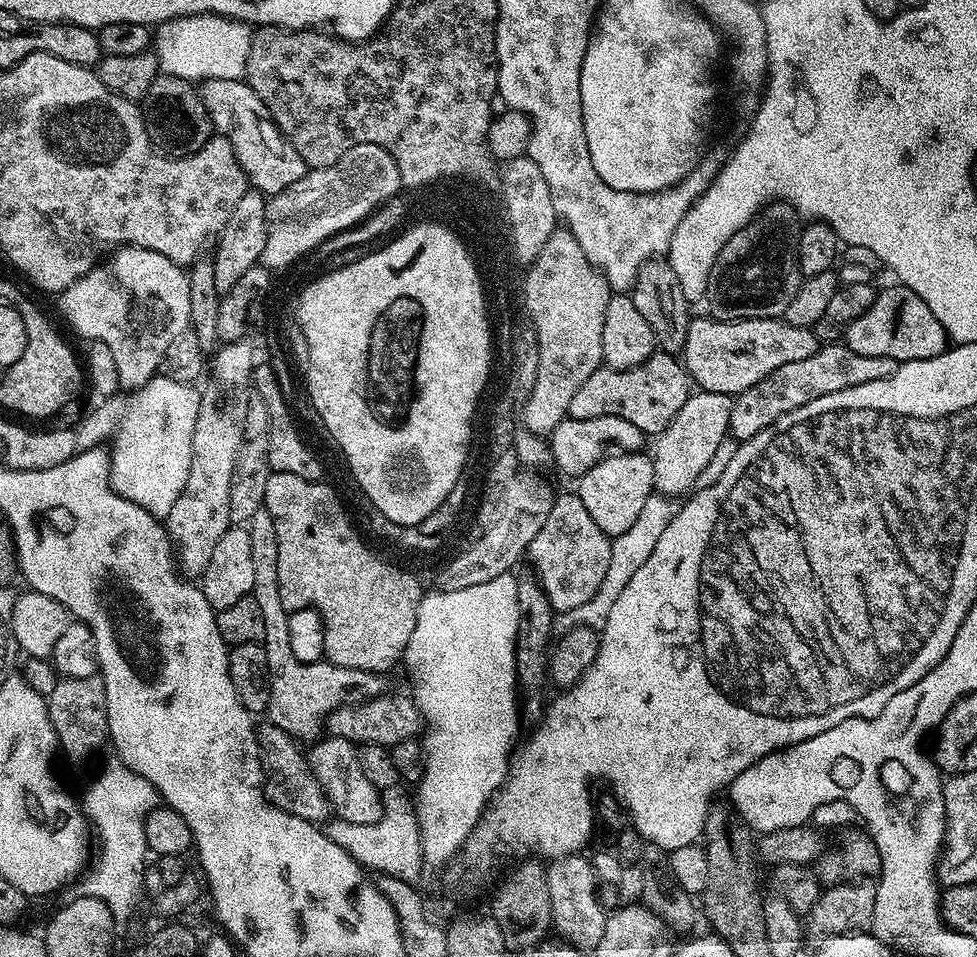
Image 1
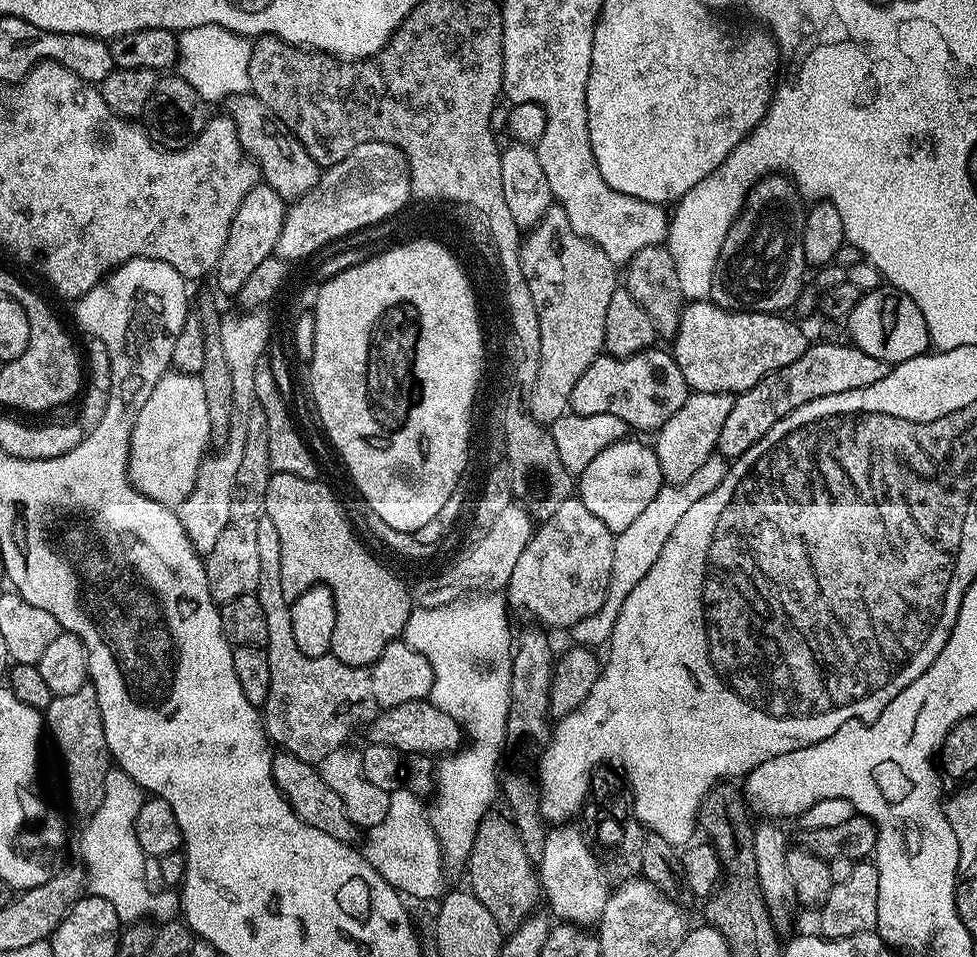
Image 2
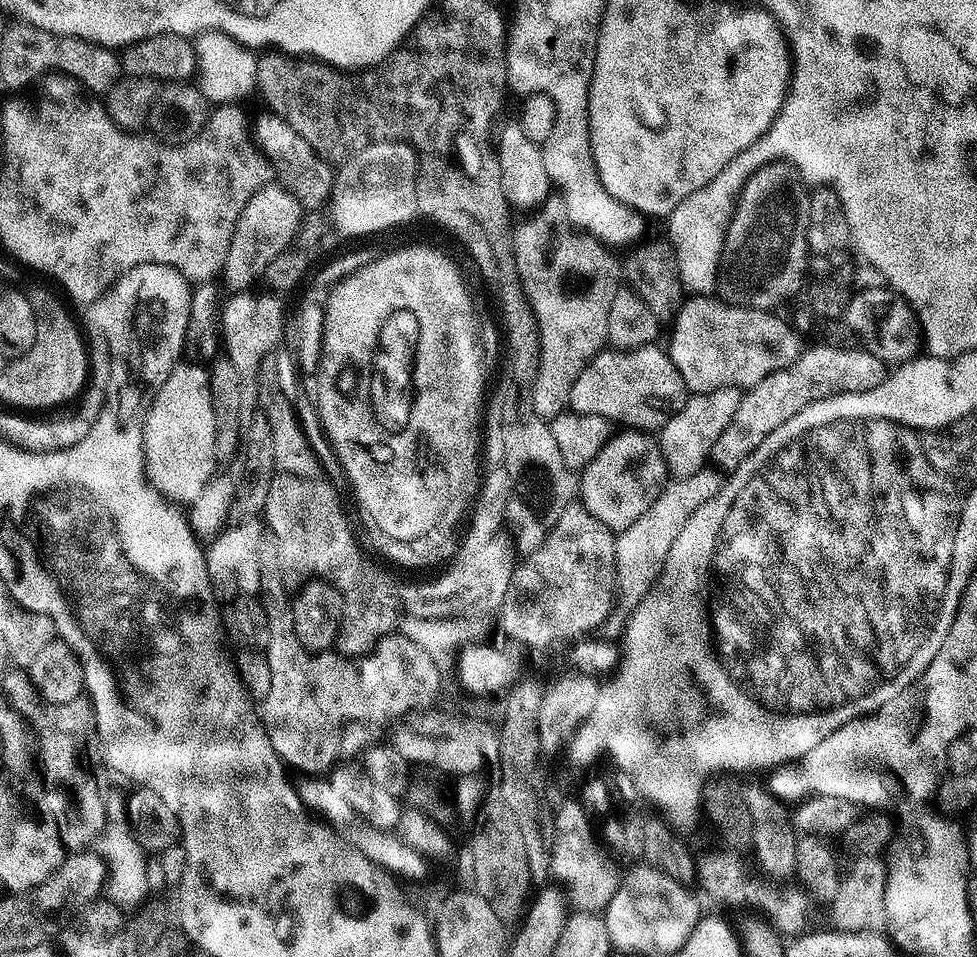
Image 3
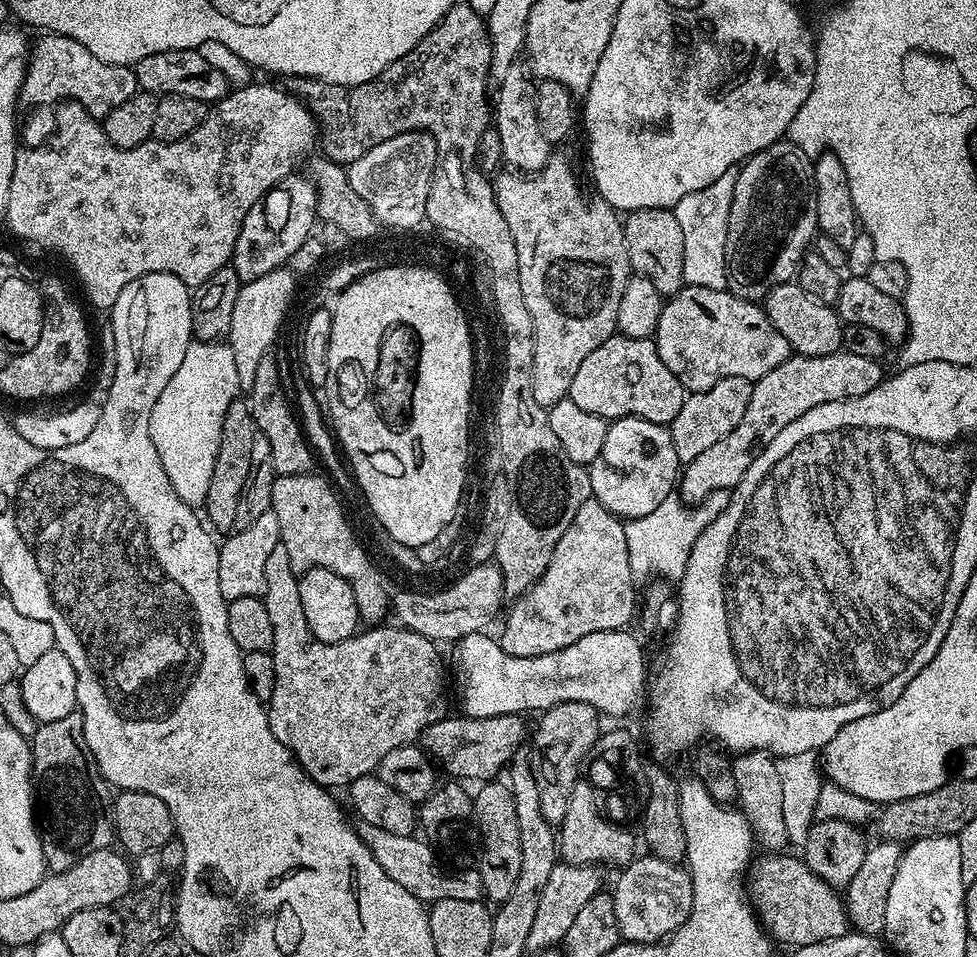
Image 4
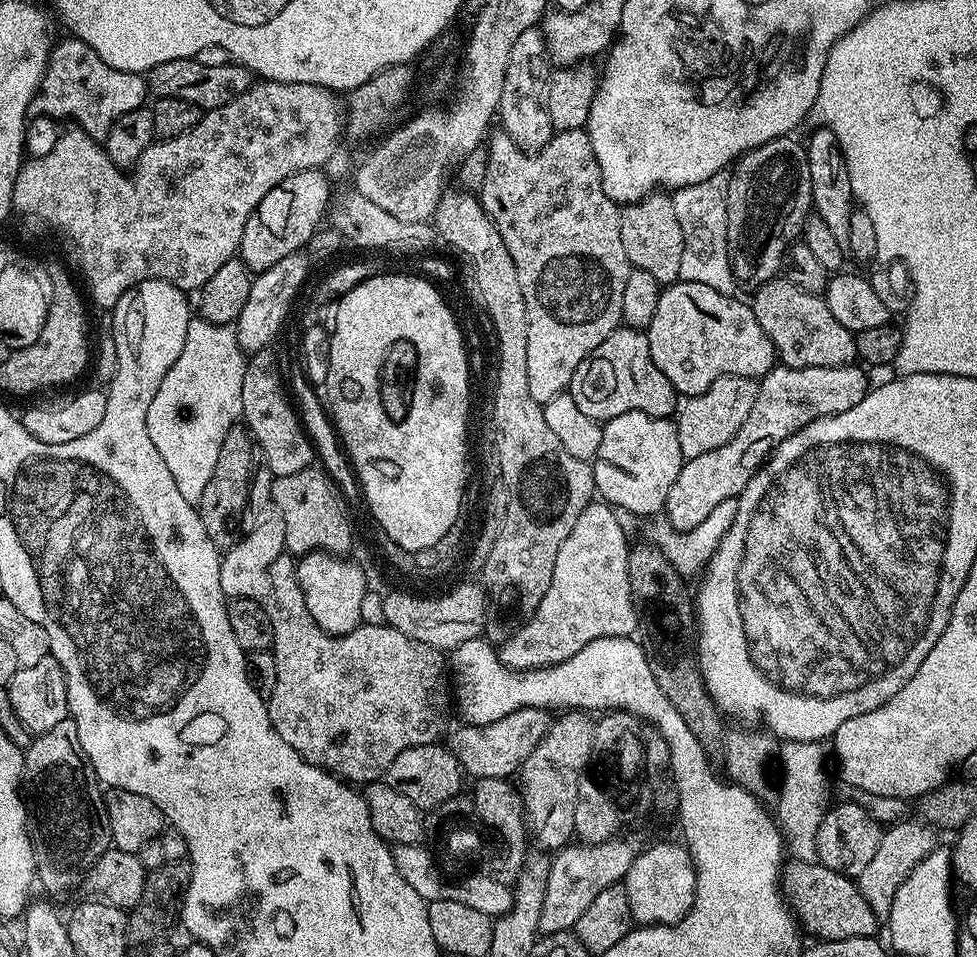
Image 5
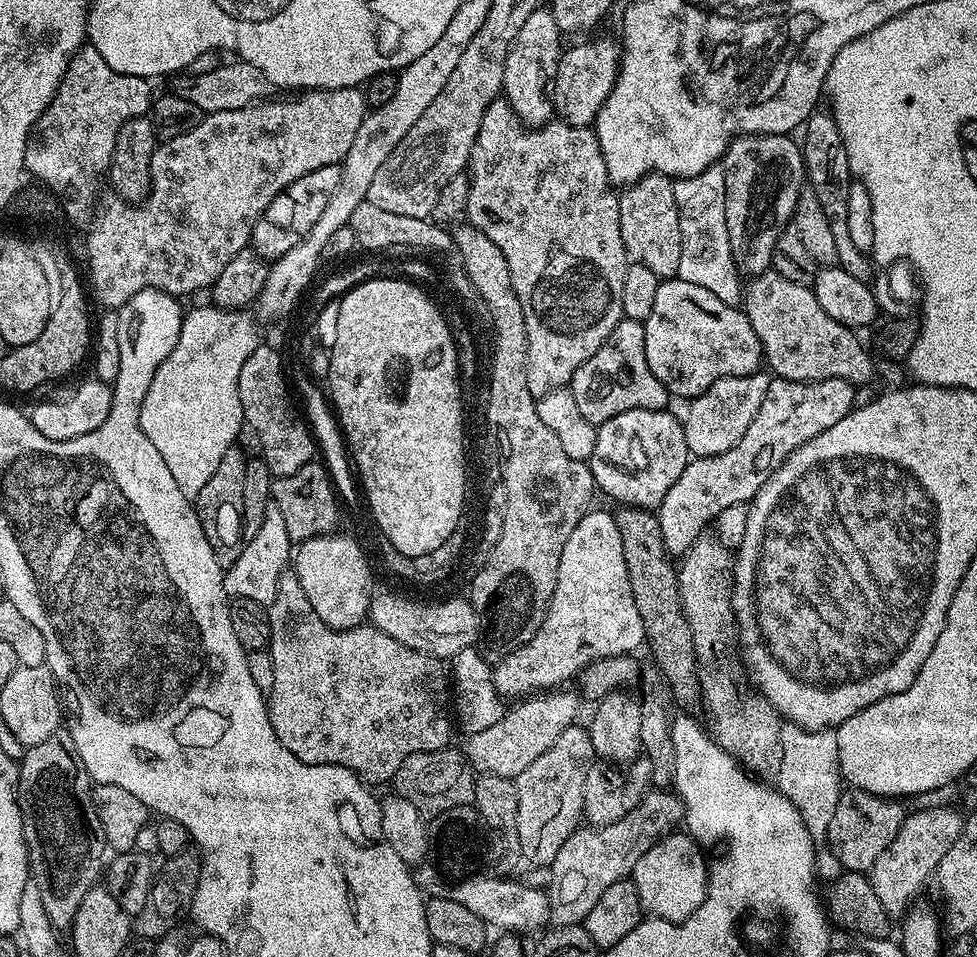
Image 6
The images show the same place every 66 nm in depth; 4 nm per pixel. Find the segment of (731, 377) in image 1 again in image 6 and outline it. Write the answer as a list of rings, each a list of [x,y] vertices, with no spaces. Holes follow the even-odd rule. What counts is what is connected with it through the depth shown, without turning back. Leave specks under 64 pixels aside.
[[[679,278],[661,279],[654,310],[642,321],[646,338],[646,362],[673,397],[701,396],[718,378],[748,376],[761,371],[764,351],[746,314],[734,304],[722,302],[706,286],[694,286]]]

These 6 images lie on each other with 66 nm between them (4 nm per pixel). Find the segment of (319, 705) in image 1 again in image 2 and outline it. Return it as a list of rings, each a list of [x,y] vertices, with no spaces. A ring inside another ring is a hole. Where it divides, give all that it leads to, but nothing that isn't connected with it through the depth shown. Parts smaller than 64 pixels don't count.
[[[267,514],[257,516],[255,521],[256,529],[258,530],[258,586],[254,595],[258,598],[258,602],[262,602],[262,611],[266,614],[266,638],[268,639],[266,651],[268,653],[268,661],[270,662],[270,694],[266,698],[264,705],[262,705],[262,723],[264,731],[268,733],[269,741],[277,749],[289,752],[294,758],[316,766],[319,765],[321,760],[326,758],[326,754],[334,754],[334,750],[345,747],[349,743],[348,739],[355,734],[356,728],[361,727],[360,729],[363,729],[371,724],[372,719],[380,715],[381,712],[402,706],[402,702],[423,700],[431,697],[432,667],[425,656],[418,654],[418,650],[414,650],[409,644],[405,644],[403,639],[393,640],[392,643],[386,646],[386,650],[382,650],[382,654],[377,658],[376,663],[370,665],[350,666],[331,654],[319,656],[318,658],[310,658],[306,654],[302,654],[302,650],[298,650],[298,645],[294,642],[294,630],[290,630],[290,602],[286,598],[286,594],[282,594],[282,542],[278,538],[278,529],[275,528],[274,522],[270,522]]]

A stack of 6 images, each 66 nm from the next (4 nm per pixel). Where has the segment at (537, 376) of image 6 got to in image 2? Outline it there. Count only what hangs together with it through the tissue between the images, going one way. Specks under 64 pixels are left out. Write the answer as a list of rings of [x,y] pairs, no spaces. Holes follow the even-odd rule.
[[[549,210],[539,224],[523,237],[520,265],[530,286],[530,298],[534,298],[534,310],[538,310],[538,326],[542,334],[543,368],[533,401],[535,416],[541,423],[544,419],[555,421],[569,411],[570,394],[574,394],[578,378],[586,374],[586,366],[604,352],[606,309],[610,306],[610,294],[614,294],[618,287],[618,268],[595,242],[579,236],[570,226],[566,214],[559,210]]]

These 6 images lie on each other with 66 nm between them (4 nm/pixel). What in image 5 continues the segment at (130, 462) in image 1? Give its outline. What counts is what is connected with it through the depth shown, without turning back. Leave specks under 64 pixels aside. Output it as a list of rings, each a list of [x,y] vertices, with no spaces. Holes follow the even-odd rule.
[[[189,319],[186,346],[182,346],[178,362],[166,370],[162,386],[158,386],[158,394],[154,394],[154,402],[148,407],[146,426],[150,442],[162,454],[170,474],[174,474],[178,496],[193,506],[199,505],[210,474],[214,474],[220,443],[241,419],[245,363],[246,354],[240,348],[235,327]]]

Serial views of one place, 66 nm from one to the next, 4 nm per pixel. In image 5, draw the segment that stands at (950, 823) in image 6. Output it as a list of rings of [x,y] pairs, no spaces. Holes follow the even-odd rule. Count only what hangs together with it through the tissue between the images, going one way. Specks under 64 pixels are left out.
[[[905,818],[900,823],[883,829],[878,842],[878,851],[875,852],[874,858],[870,858],[866,870],[862,870],[862,874],[858,877],[862,898],[866,898],[870,910],[874,910],[877,921],[887,921],[894,906],[894,894],[898,894],[898,886],[902,886],[910,870],[914,870],[914,866],[918,866],[918,862],[922,862],[925,856],[937,847],[938,840],[935,834],[937,835],[929,825],[916,818]]]

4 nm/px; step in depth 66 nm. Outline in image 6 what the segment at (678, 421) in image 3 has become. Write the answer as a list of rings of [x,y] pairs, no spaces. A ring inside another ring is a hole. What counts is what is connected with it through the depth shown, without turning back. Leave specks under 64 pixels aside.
[[[764,370],[748,376],[718,378],[718,382],[714,382],[714,386],[706,389],[701,396],[691,397],[689,404],[692,405],[682,416],[689,453],[693,457],[713,456],[730,450],[730,446],[738,446],[738,442],[742,442],[742,434],[750,430],[750,422],[754,422],[754,414],[758,414],[762,398],[766,398],[769,379],[769,373]]]

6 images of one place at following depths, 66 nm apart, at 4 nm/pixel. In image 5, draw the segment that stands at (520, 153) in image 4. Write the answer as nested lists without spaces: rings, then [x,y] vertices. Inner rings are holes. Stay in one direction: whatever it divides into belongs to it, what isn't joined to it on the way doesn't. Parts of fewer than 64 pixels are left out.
[[[539,27],[527,28],[518,34],[514,41],[514,47],[510,49],[510,63],[506,66],[506,82],[502,82],[502,98],[498,109],[498,124],[503,132],[515,142],[524,152],[537,152],[550,142],[554,135],[554,129],[550,122],[548,113],[548,78],[550,75],[550,57],[548,54],[548,43],[544,41],[544,33]]]

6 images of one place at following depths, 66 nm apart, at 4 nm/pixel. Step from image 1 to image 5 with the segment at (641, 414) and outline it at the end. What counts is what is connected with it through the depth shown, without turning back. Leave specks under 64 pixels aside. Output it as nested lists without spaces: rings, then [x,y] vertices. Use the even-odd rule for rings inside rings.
[[[627,326],[613,330],[610,338],[606,338],[606,342],[598,346],[598,350],[585,358],[582,366],[574,370],[574,378],[569,382],[567,391],[572,393],[574,403],[585,414],[590,414],[590,418],[601,422],[631,412],[668,418],[678,408],[675,386],[670,378],[666,378],[666,374],[662,374],[662,370],[658,370],[658,366],[654,366],[654,358],[650,358],[647,331]]]

